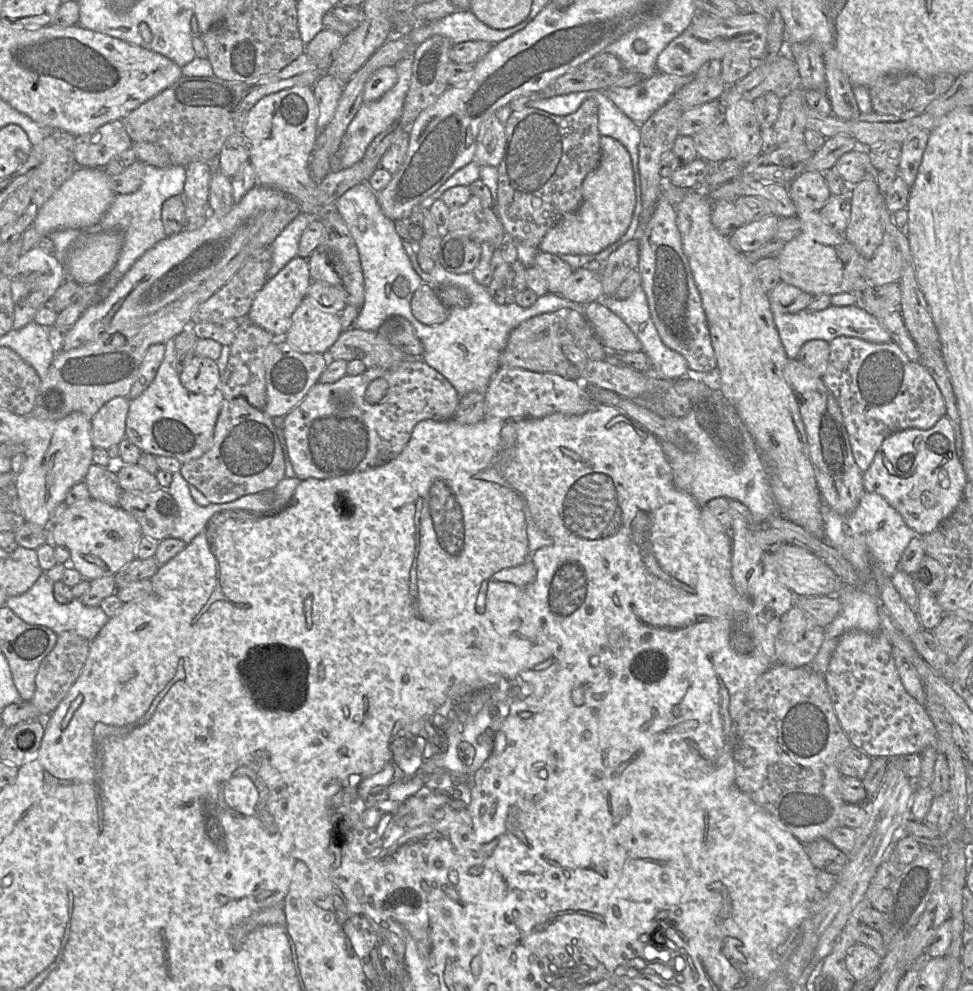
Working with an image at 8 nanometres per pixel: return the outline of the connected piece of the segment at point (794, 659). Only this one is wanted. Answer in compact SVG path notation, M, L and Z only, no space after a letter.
M793 605L782 617L775 641L777 664L791 667L808 665L824 640L824 629Z

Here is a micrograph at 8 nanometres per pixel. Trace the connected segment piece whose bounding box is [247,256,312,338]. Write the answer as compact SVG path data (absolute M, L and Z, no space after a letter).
M294 257L275 276L266 281L253 299L247 317L274 337L282 338L291 324L293 312L306 298L311 283L307 259Z

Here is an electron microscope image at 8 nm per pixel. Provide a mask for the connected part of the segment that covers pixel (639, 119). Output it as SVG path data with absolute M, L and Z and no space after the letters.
M656 73L635 86L609 87L604 92L625 115L641 125L691 79Z

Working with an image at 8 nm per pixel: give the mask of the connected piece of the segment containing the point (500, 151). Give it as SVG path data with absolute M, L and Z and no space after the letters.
M491 114L479 126L474 161L480 166L498 167L505 152L504 123Z

